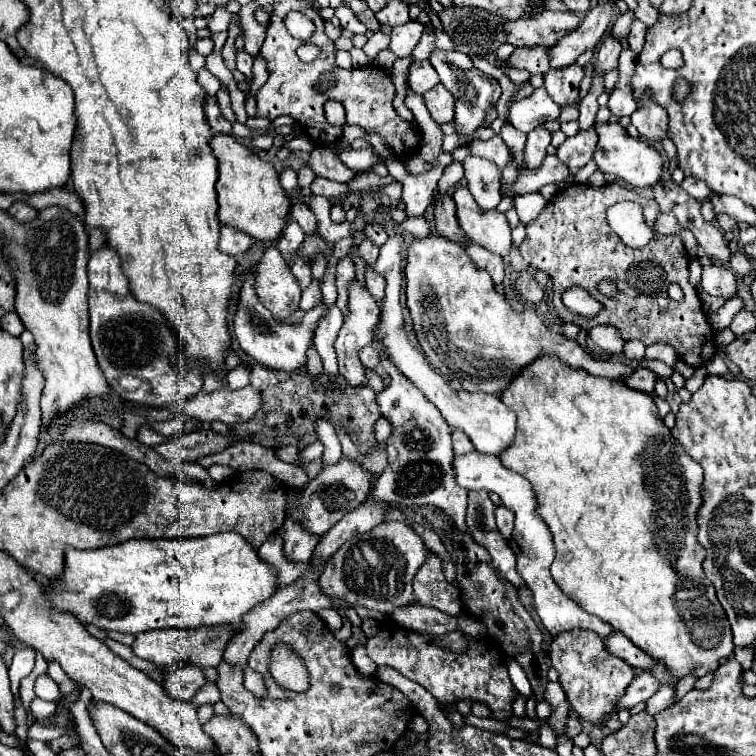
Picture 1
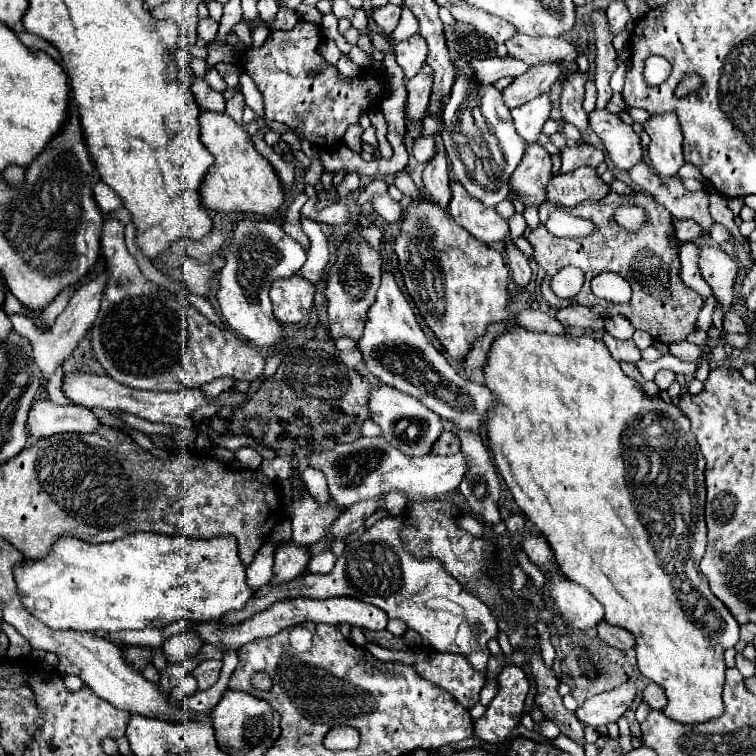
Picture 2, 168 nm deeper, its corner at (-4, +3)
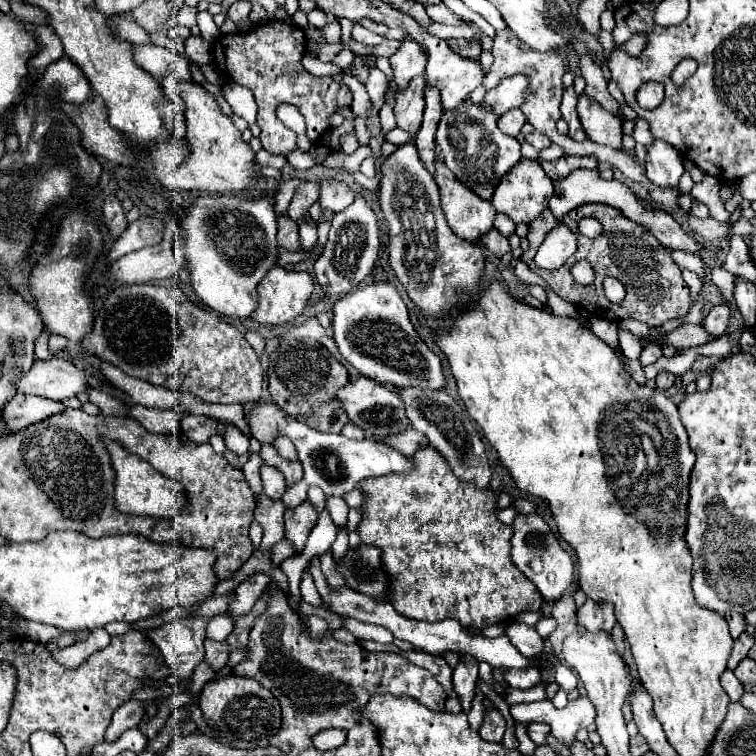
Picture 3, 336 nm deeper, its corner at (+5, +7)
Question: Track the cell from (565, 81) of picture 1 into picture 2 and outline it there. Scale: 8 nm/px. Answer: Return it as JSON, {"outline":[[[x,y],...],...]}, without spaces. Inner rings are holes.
{"outline":[[[573,73],[565,79],[567,83],[563,85],[563,93],[561,93],[561,113],[563,119],[571,125],[575,125],[581,133],[587,131],[589,127],[589,119],[587,113],[583,111],[583,97],[585,97],[585,83],[587,83],[587,75],[585,73]]]}

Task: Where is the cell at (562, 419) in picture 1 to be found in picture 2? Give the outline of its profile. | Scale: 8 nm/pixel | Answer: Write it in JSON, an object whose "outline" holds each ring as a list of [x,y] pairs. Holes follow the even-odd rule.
{"outline":[[[511,327],[505,333],[497,335],[491,343],[487,353],[487,361],[483,363],[485,373],[485,387],[495,395],[497,405],[487,413],[487,437],[493,451],[493,459],[497,465],[499,475],[505,479],[507,487],[511,489],[515,503],[519,509],[543,531],[547,537],[561,571],[567,579],[583,585],[603,607],[605,607],[605,621],[609,625],[625,627],[635,637],[635,651],[637,651],[637,665],[639,671],[651,679],[653,683],[661,685],[667,695],[667,705],[663,713],[685,725],[705,723],[719,715],[723,715],[723,679],[725,679],[725,659],[723,653],[729,647],[735,647],[739,641],[739,623],[733,619],[729,609],[711,593],[707,579],[699,569],[699,561],[705,553],[707,545],[707,527],[705,527],[705,459],[697,447],[695,437],[689,429],[689,419],[681,417],[681,411],[675,405],[665,405],[665,419],[641,419],[645,413],[657,409],[657,397],[647,395],[637,381],[627,377],[619,363],[611,357],[607,345],[593,335],[547,335],[535,333],[523,327]]]}

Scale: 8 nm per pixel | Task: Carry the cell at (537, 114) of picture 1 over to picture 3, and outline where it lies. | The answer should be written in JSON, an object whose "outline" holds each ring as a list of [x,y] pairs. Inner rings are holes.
{"outline":[[[510,109],[506,111],[500,119],[498,119],[498,129],[506,135],[512,135],[516,137],[522,129],[522,125],[526,123],[526,115],[520,111],[520,109]]]}

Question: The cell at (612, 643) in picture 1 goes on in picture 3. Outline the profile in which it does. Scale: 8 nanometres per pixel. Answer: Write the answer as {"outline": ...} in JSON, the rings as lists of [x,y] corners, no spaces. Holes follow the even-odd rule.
{"outline":[[[588,599],[578,609],[578,623],[582,627],[586,627],[588,631],[606,631],[606,633],[610,633],[612,627],[616,625],[616,615],[614,615],[612,603],[598,605],[592,599]]]}

